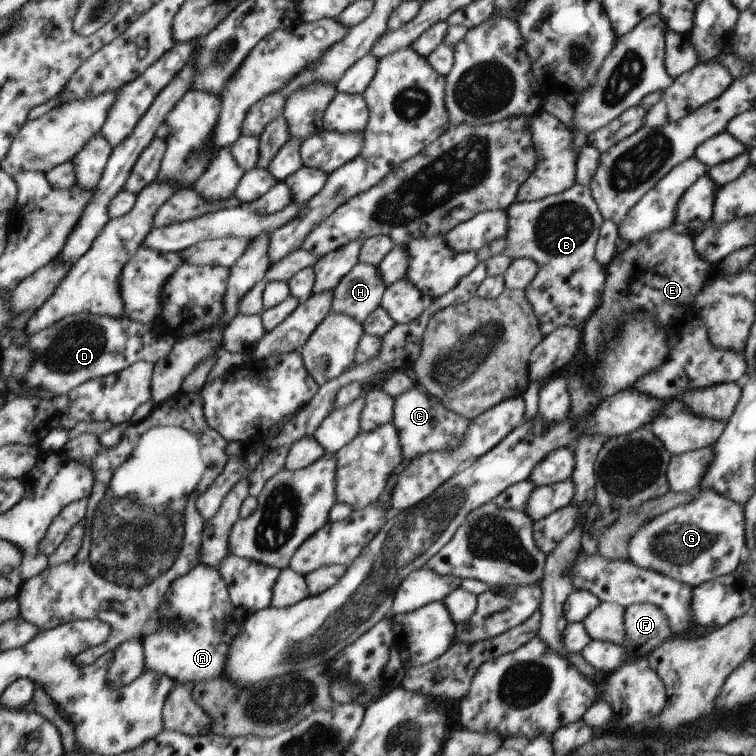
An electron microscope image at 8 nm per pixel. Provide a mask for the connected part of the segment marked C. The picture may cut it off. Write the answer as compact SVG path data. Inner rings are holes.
M420 387L405 391L394 399L392 423L397 428L403 458L408 462L428 453L454 449L463 439L471 419L446 408L435 396Z

